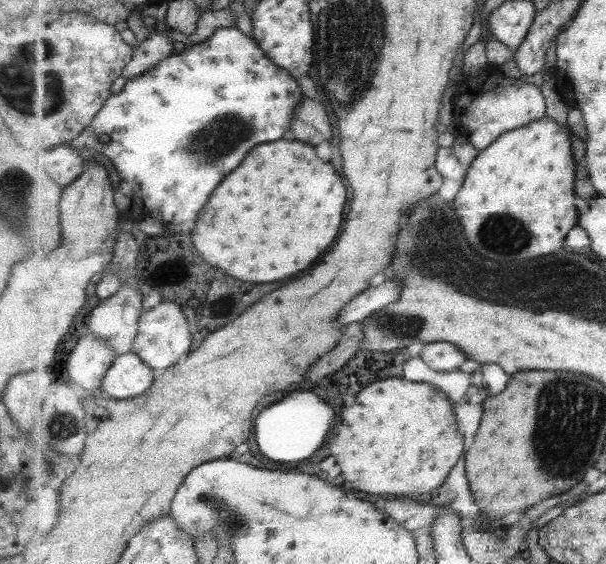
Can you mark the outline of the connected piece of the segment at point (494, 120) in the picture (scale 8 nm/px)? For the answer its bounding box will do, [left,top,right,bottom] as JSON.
[454,63,547,150]

